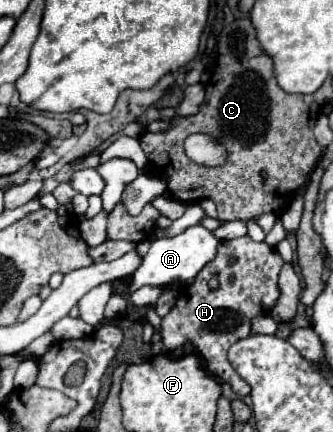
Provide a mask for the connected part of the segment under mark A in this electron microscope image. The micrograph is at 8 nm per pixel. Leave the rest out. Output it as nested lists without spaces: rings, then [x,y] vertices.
[[[193,225],[185,233],[173,237],[173,239],[153,241],[147,255],[143,257],[141,267],[133,273],[131,283],[127,285],[125,297],[129,297],[131,293],[135,293],[137,289],[141,289],[145,285],[169,285],[175,281],[183,281],[183,283],[193,281],[195,275],[215,257],[217,245],[219,245],[219,241],[211,235],[211,231],[207,231],[201,225]]]

